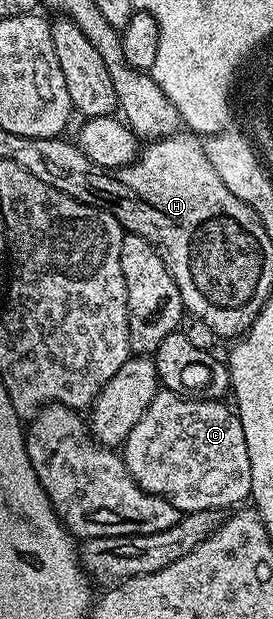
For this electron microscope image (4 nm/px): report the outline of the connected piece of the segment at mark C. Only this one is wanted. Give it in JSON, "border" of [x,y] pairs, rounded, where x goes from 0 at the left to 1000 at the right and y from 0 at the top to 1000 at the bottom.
{"border":[[[586,627],[579,638],[546,651],[531,670],[502,677],[487,696],[473,696],[443,721],[443,737],[473,767],[535,796],[597,803],[674,830],[740,822],[872,817],[919,801],[912,767],[912,729],[897,722],[897,696],[875,682],[875,669],[842,653],[802,645],[718,645]]]}

